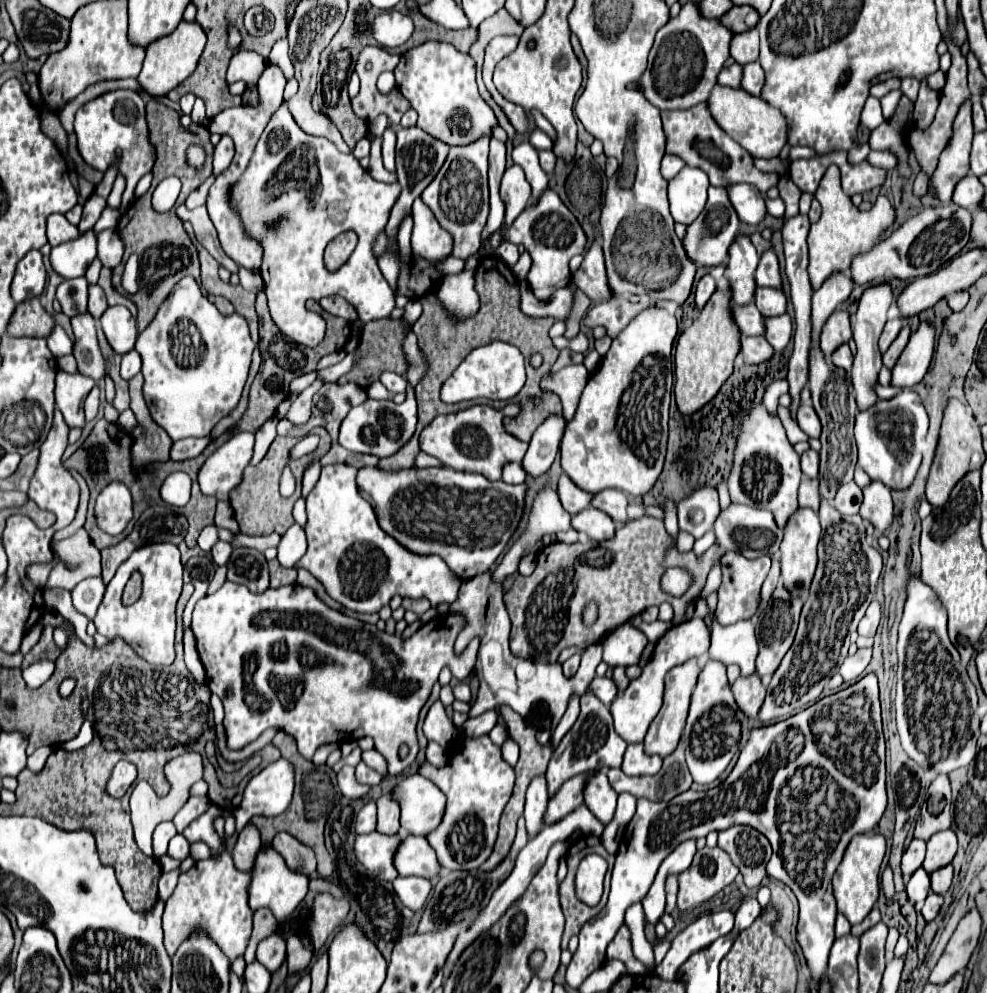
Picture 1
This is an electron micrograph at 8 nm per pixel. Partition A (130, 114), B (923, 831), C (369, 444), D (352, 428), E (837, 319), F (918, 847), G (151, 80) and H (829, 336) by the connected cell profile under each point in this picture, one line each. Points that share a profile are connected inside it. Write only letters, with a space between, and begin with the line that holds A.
A
B
C D
E H
F
G

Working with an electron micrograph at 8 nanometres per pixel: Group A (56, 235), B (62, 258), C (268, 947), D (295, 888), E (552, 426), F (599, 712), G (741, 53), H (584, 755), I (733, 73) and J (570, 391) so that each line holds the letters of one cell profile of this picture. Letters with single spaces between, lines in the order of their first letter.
A
B
C
D
E
F H
G
I
J

